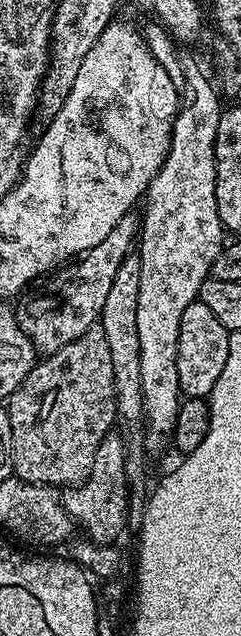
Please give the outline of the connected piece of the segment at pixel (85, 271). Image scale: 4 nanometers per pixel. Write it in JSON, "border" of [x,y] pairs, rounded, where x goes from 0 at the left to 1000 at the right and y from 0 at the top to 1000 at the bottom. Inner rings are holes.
{"border":[[[556,333],[519,336],[498,352],[481,352],[481,358],[465,358],[465,365],[448,365],[448,371],[432,371],[432,377],[398,384],[398,390],[361,393],[303,414],[307,426],[257,456],[257,470],[245,475],[203,481],[199,476],[141,469],[112,478],[108,500],[104,494],[79,498],[75,508],[124,530],[124,539],[162,558],[203,560],[266,547],[266,541],[299,541],[299,535],[349,528],[349,522],[378,519],[419,502],[448,453],[465,453],[465,440],[481,440],[481,421],[498,421],[498,415],[560,392],[577,368],[577,338]]]}

